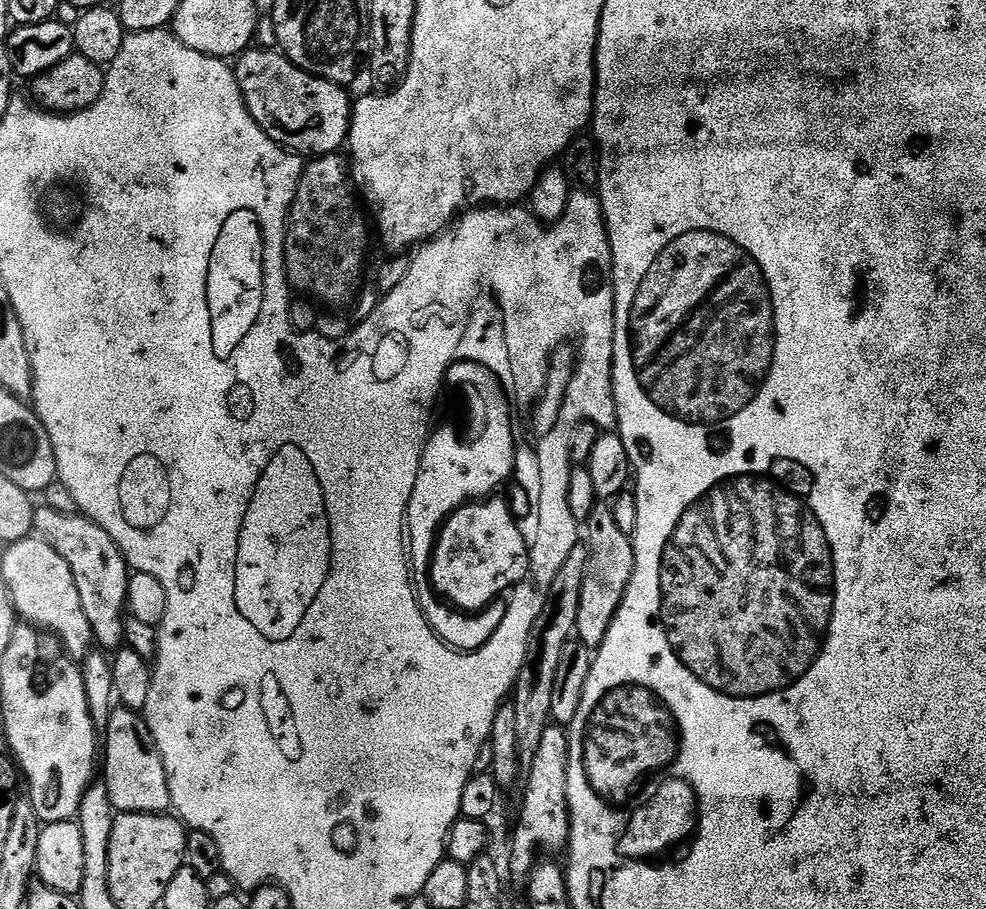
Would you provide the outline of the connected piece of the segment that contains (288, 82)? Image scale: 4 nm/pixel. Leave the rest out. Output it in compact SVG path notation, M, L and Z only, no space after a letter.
M255 46L247 52L240 53L234 60L236 81L242 90L244 104L250 110L254 122L276 144L281 144L289 152L295 152L304 158L330 156L339 153L345 147L348 138L348 126L352 121L353 101L343 87L321 76L310 74L302 70L290 58L279 50L271 48L257 48Z

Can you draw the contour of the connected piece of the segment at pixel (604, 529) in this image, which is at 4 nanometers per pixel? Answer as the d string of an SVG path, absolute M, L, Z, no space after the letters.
M595 510L584 523L586 567L582 576L581 601L578 602L576 636L593 650L600 647L609 632L621 600L625 596L634 568L631 537L622 533L610 510Z

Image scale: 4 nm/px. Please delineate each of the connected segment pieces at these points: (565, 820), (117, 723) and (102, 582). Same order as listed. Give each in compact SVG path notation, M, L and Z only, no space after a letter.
M549 726L542 734L542 743L534 757L534 766L526 770L528 781L524 784L524 805L512 832L512 872L520 878L527 877L540 854L563 853L568 847L570 818L566 798L566 778L568 777L568 734L563 727Z
M123 706L113 711L109 718L108 731L102 740L102 772L103 768L102 779L108 787L108 797L117 813L164 814L172 808L168 775L160 751L139 711Z
M41 505L34 514L33 533L66 559L74 574L82 610L90 624L93 641L105 651L117 651L123 645L124 613L127 607L130 569L106 531L82 515L60 514Z

